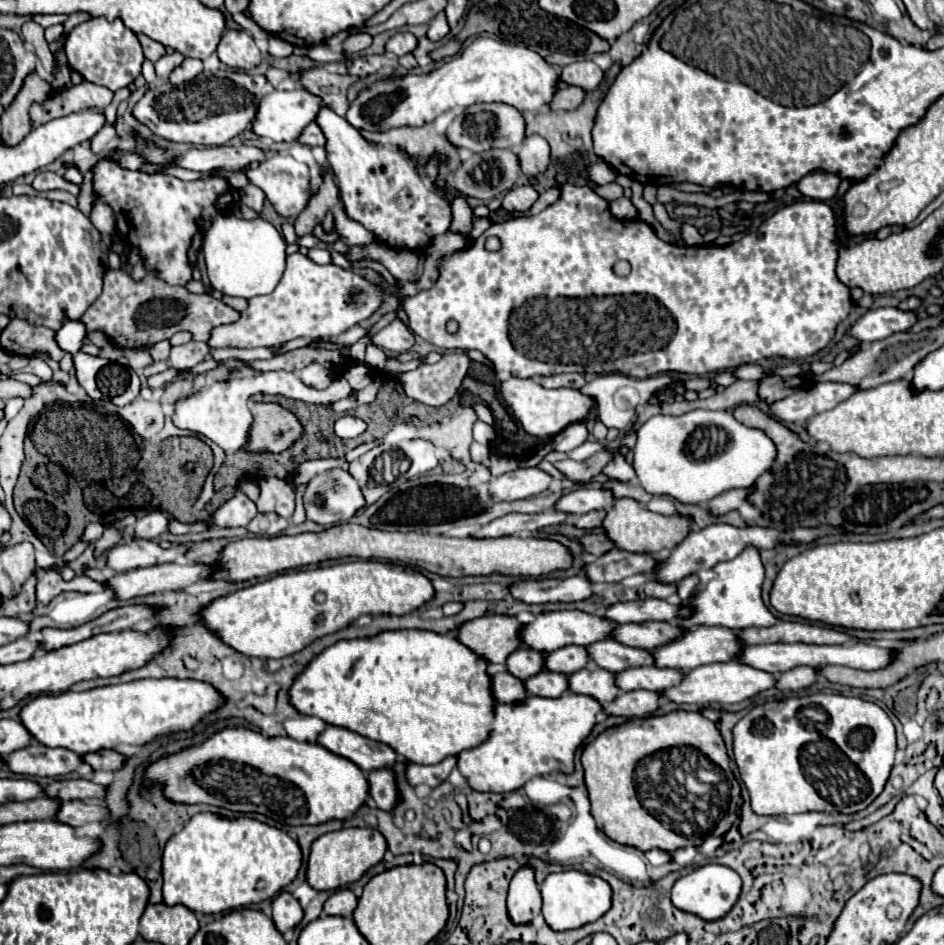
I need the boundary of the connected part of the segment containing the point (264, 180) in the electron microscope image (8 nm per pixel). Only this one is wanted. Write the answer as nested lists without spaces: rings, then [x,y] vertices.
[[[271,153],[265,161],[261,161],[255,167],[249,167],[243,171],[249,179],[249,183],[257,185],[269,203],[275,207],[275,211],[283,217],[295,217],[303,211],[307,205],[309,197],[309,167],[305,163],[295,161],[291,155],[281,155],[281,153]]]

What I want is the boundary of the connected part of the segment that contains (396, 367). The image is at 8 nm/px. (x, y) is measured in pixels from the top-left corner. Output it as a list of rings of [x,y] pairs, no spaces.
[[[387,357],[387,361],[385,361],[385,371],[403,375],[403,373],[407,373],[407,371],[417,369],[419,363],[421,363],[421,359],[413,359],[413,361],[409,361],[409,363],[401,363],[397,357]]]

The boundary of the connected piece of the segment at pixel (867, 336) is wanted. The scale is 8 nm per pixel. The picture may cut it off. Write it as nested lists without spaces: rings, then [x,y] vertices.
[[[885,307],[885,309],[869,309],[865,315],[861,315],[849,329],[847,335],[855,337],[861,343],[871,343],[885,339],[893,333],[905,331],[915,323],[915,313],[903,313],[897,307]]]

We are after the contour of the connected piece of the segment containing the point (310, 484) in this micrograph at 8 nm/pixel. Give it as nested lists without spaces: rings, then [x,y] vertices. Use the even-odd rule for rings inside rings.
[[[335,467],[307,481],[303,491],[303,507],[309,521],[315,521],[319,525],[337,525],[337,523],[347,523],[349,519],[353,519],[355,513],[365,507],[365,497],[357,481],[349,477],[349,471]]]

